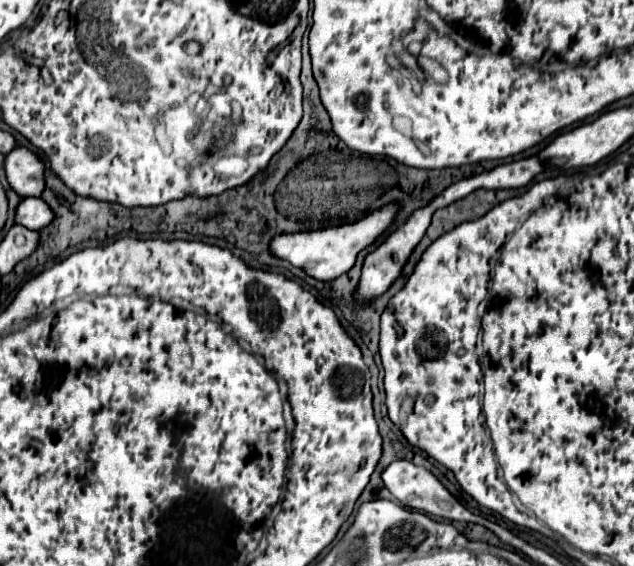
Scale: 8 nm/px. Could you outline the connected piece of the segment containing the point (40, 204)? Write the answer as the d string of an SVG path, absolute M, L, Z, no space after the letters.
M24 198L16 210L16 224L30 230L42 230L54 220L52 208L42 198Z

